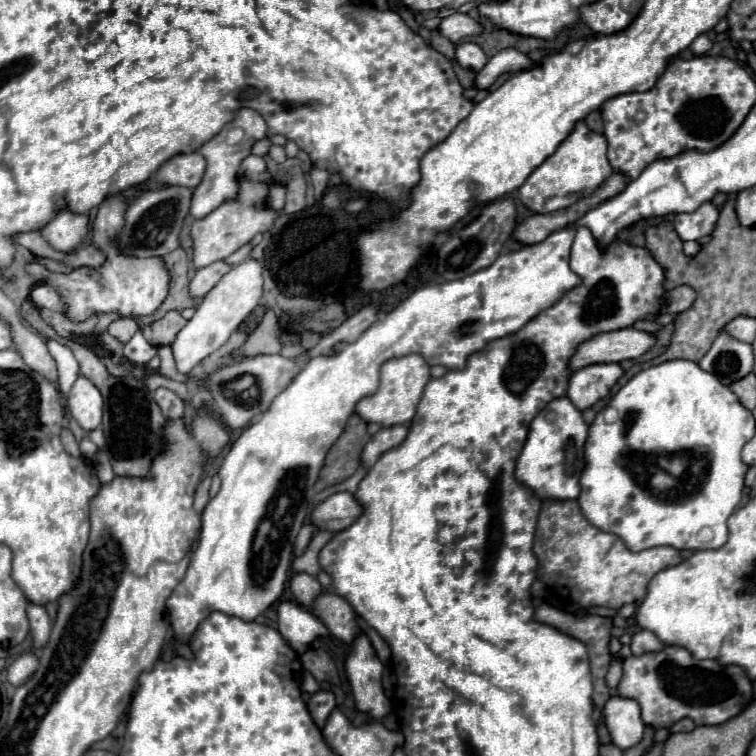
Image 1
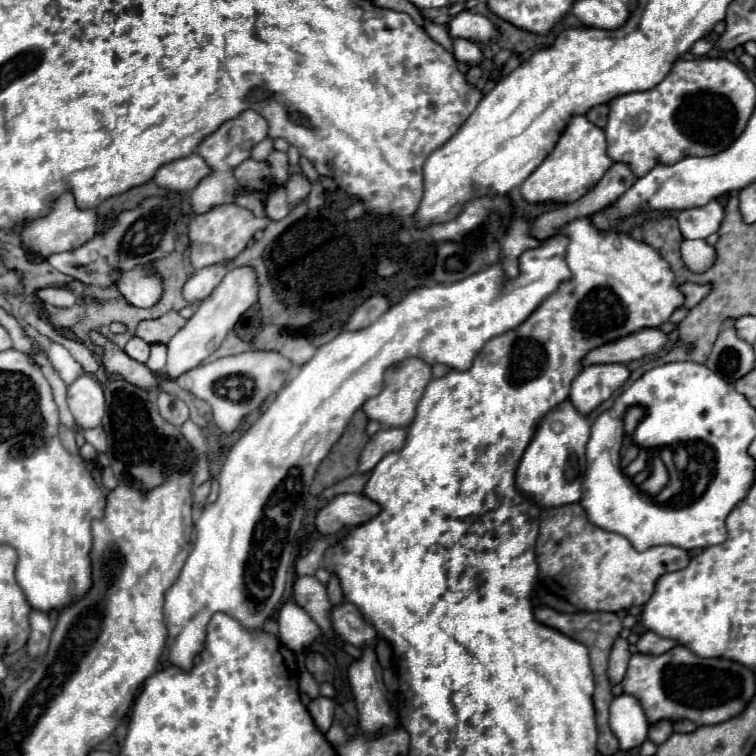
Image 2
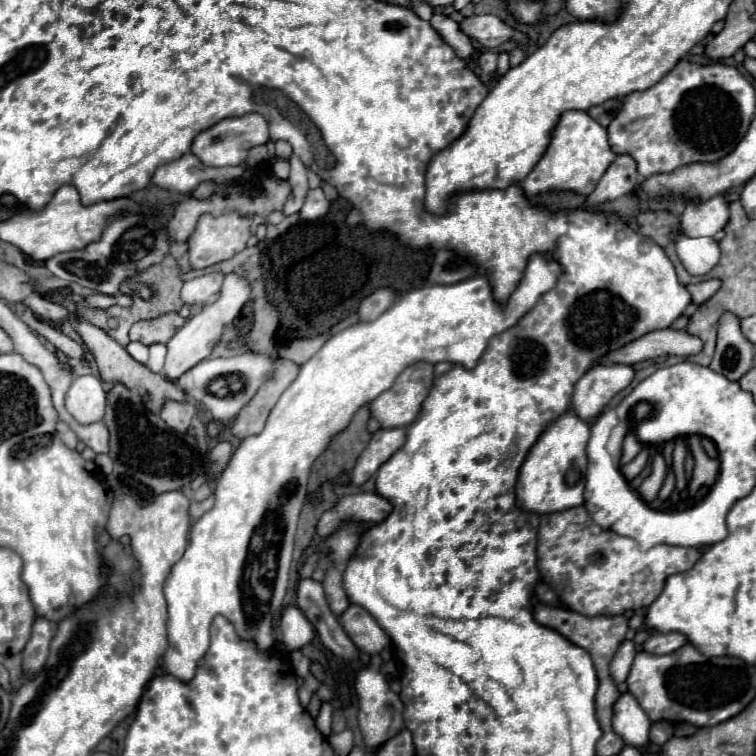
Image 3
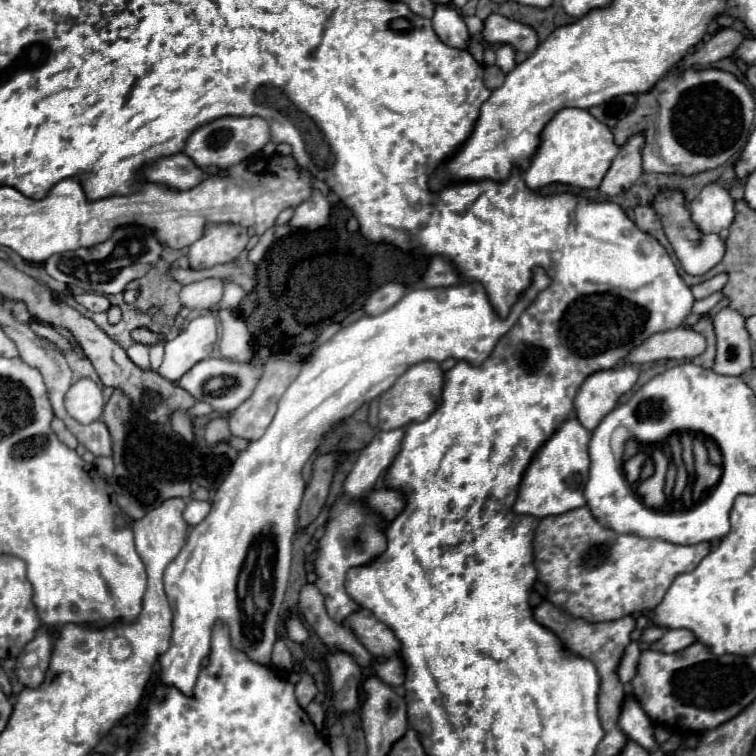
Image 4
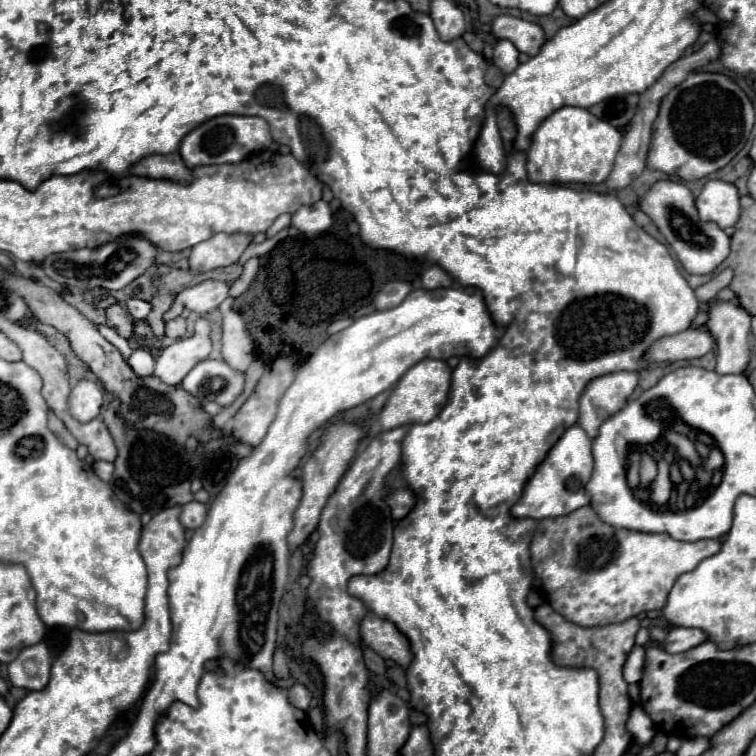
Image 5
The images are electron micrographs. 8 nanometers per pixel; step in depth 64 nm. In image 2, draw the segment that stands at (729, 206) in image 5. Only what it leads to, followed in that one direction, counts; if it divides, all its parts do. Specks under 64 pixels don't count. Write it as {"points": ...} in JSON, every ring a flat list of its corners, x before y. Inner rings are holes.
{"points":[[712,200,706,206,682,210,678,214,678,226,684,238,696,240,696,238,706,238,710,234,716,234,722,218,724,218,724,208,716,200]]}

